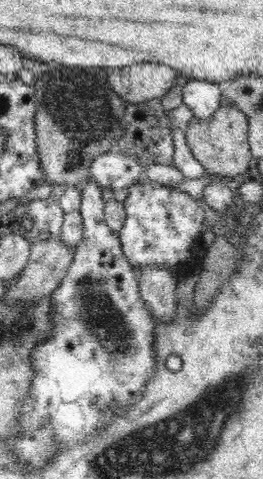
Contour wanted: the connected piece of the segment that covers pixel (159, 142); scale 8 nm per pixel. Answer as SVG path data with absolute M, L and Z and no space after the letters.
M151 99L151 101L141 102L139 105L127 105L125 117L123 117L125 131L117 137L114 145L111 145L110 151L121 150L131 156L137 156L139 162L147 165L155 164L173 164L173 134L171 133L172 122L166 116L165 110L160 99Z

